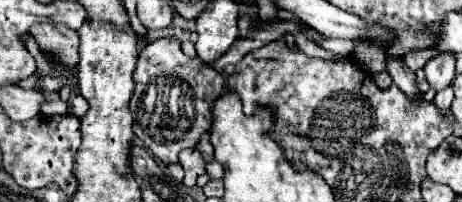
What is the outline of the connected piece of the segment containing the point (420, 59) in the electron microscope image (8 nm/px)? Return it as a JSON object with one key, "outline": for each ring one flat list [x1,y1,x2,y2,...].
{"outline":[[432,48,420,50,420,52,410,52,410,54,404,56,404,64,406,64,408,68,412,68,412,72,416,72,416,70,424,68,424,64,426,64,428,60,432,60,434,56,438,56,438,54,440,54,440,52,438,52,438,50,432,50]]}

